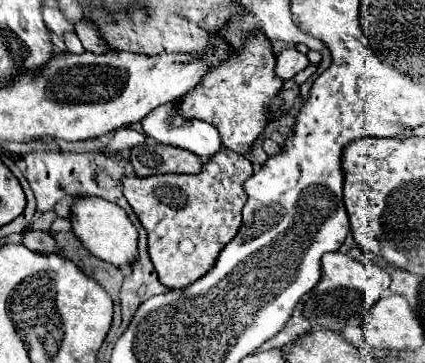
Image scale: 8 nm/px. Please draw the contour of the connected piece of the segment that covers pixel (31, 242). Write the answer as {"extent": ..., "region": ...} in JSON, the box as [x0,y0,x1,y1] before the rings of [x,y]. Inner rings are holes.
{"extent":[23,229,59,253],"region":[[[33,229],[25,231],[23,245],[29,247],[31,251],[39,251],[39,253],[59,253],[55,239],[45,231],[33,231]]]}

